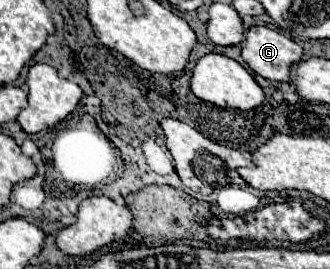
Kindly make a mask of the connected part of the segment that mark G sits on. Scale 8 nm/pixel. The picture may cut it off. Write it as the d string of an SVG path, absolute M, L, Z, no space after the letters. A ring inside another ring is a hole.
M250 27L242 41L242 59L264 79L288 81L290 65L302 59L302 47L270 27Z

